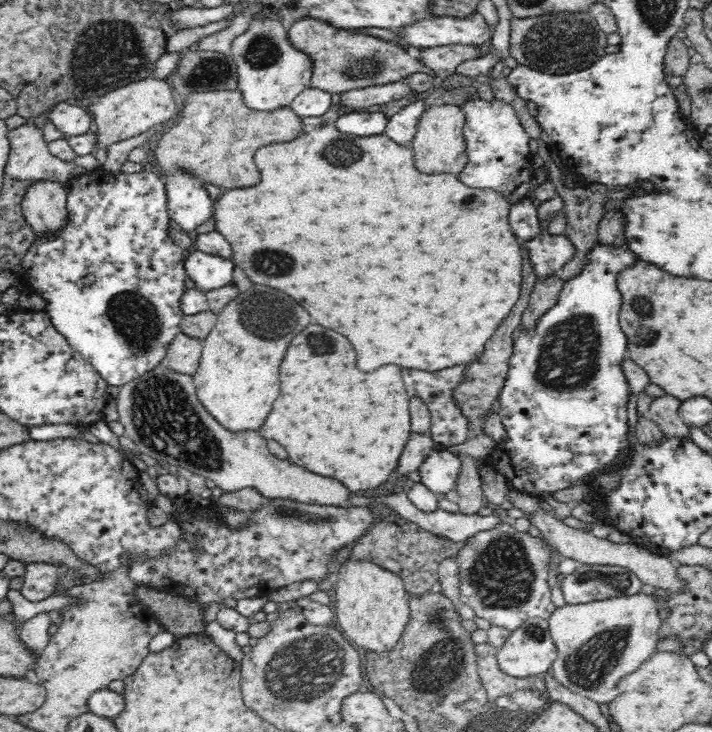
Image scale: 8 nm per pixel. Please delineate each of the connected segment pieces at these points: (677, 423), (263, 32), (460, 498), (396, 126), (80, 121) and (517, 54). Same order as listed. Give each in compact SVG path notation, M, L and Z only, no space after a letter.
M664 395L653 400L648 417L662 430L666 437L689 439L690 430L679 416L681 402L674 396Z
M266 7L253 15L250 20L249 27L237 36L231 44L232 58L237 64L237 88L244 96L244 102L258 111L270 111L281 106L290 106L291 102L308 86L311 86L312 78L312 60L311 56L297 50L290 39L288 39L288 31L278 19L274 19L272 9Z
M464 455L458 458L461 459L461 472L453 496L460 513L476 514L485 505L478 460Z
M423 99L402 107L387 120L384 133L394 142L410 147L424 112Z
M61 102L50 110L49 118L65 137L71 137L88 133L93 116L86 108L86 104L80 108L72 102Z
M548 12L532 18L510 19L510 57L520 65L546 74L570 74L606 56L606 33L587 12Z

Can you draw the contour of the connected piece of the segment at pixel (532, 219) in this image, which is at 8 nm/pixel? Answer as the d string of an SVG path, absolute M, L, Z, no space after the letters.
M530 195L511 205L509 216L512 232L520 240L529 241L540 235L540 220L537 215L537 207L532 203Z

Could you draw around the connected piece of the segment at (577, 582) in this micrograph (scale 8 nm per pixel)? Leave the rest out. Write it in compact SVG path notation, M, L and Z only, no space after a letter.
M578 563L575 571L572 574L564 575L564 579L561 582L561 590L566 604L582 604L620 595L630 596L643 588L645 588L644 584L634 572L623 566L609 564Z

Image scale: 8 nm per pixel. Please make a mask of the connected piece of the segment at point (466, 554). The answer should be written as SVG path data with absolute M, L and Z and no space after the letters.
M505 520L497 524L496 528L474 534L467 539L466 544L455 554L458 564L459 599L466 606L470 606L476 616L488 620L491 625L501 626L508 630L516 630L527 618L543 618L548 620L550 614L556 610L552 602L552 590L548 584L550 578L550 558L554 548L530 532L520 532L514 528L512 521Z

